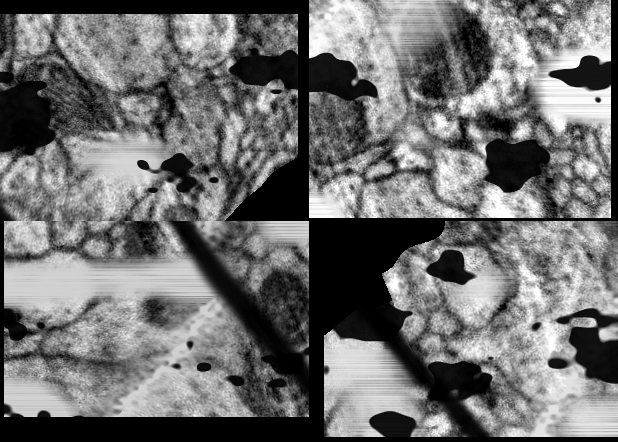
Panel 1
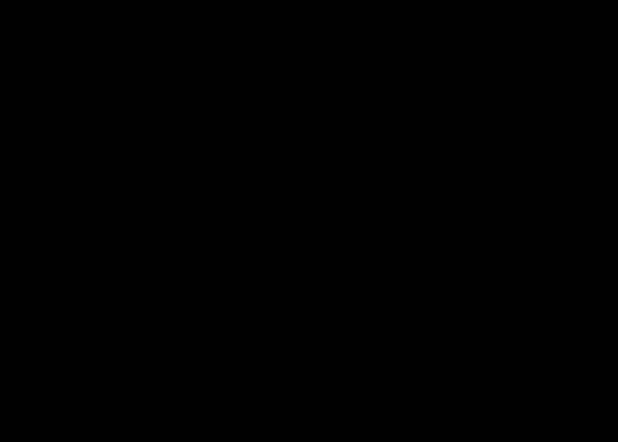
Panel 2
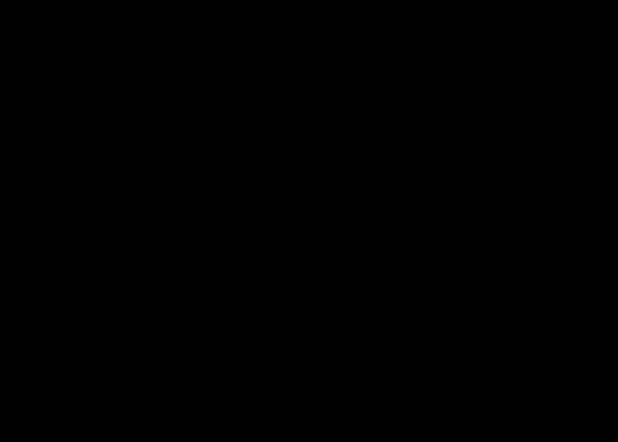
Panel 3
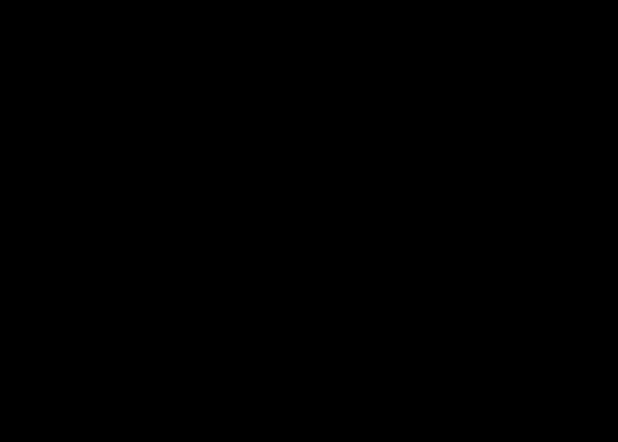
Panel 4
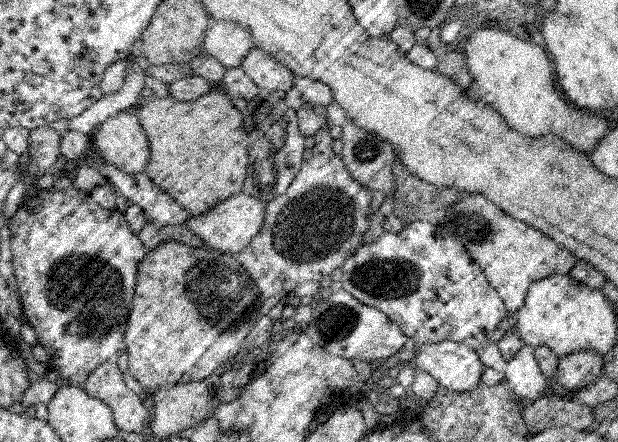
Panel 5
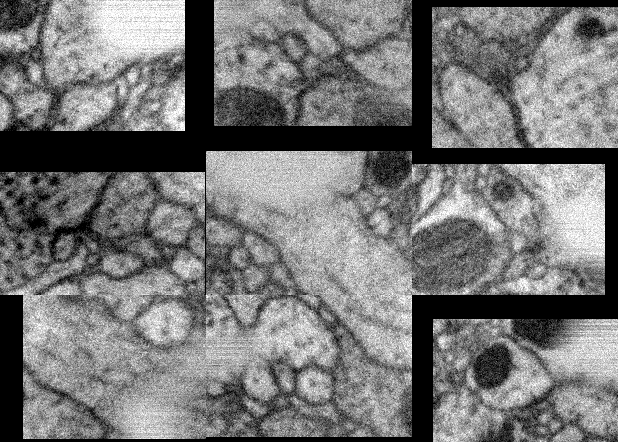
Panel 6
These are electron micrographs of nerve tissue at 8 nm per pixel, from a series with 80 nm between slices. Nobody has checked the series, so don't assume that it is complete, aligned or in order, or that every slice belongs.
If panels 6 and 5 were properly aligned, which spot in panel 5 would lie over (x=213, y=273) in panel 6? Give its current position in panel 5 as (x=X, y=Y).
(x=265, y=116)

